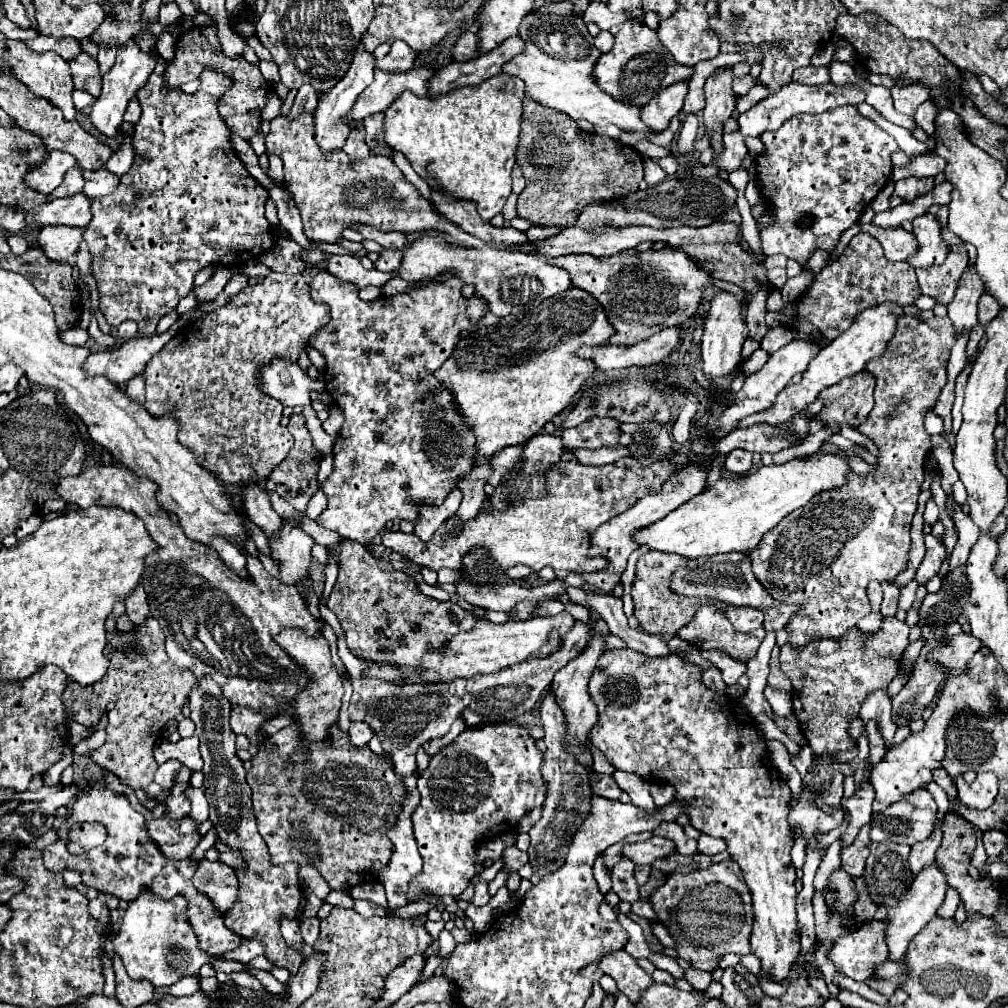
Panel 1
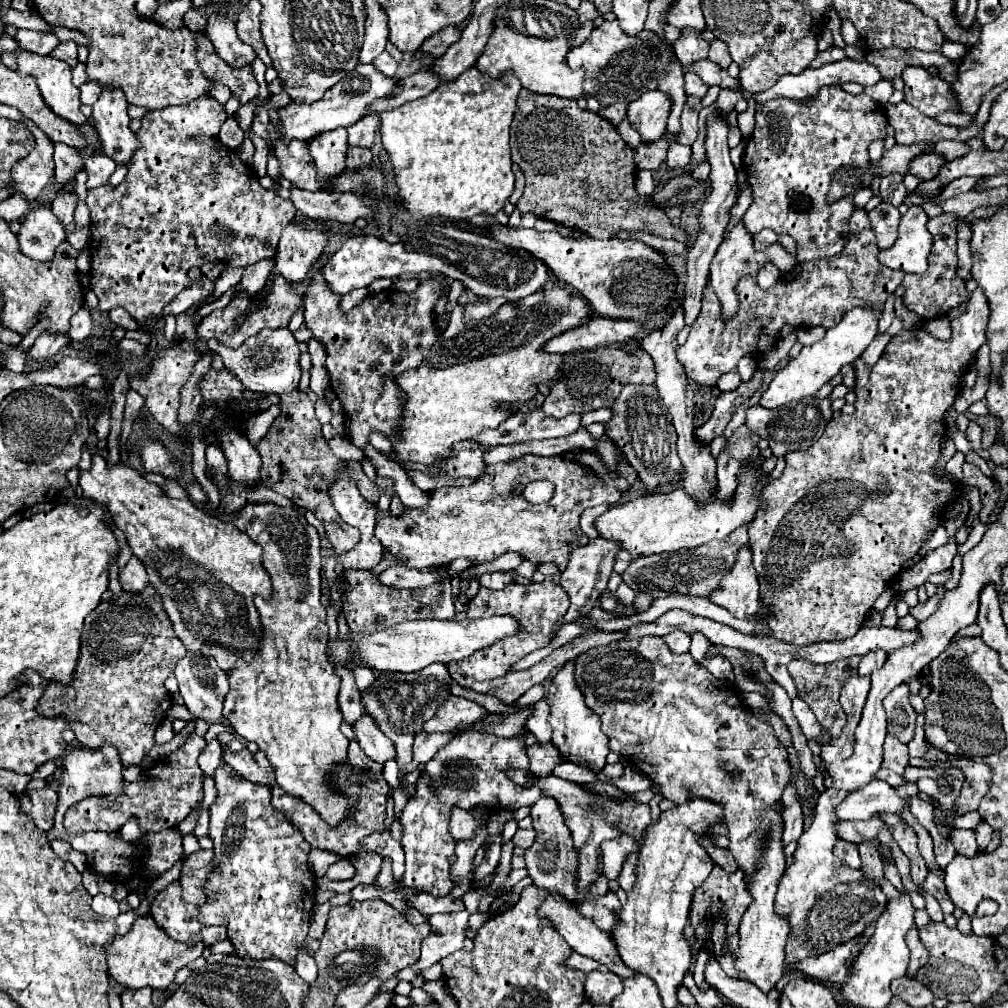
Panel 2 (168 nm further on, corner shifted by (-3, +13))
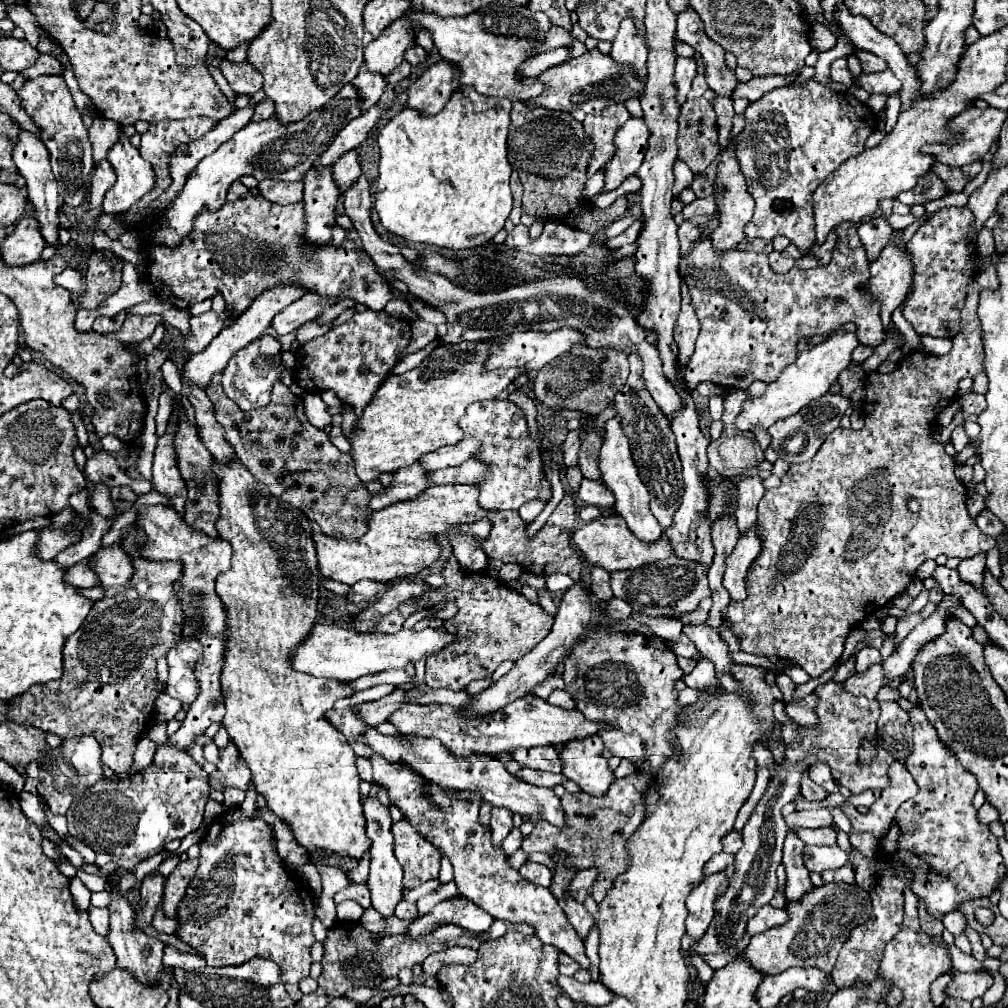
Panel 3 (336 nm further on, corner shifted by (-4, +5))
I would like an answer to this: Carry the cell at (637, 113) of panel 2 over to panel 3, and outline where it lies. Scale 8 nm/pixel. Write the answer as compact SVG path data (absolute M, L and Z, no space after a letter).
M630 118L620 132L616 132L614 146L616 152L604 170L604 188L602 192L610 192L618 188L628 176L640 168L644 160L644 148L648 142L648 128L644 128L644 118Z

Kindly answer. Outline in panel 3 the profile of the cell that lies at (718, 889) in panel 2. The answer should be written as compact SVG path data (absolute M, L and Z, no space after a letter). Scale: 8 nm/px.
M768 904L768 906L760 908L760 912L748 922L746 932L748 932L750 936L754 936L754 934L760 934L760 932L764 932L764 930L770 930L772 926L780 926L780 924L784 924L784 922L788 922L788 912L786 912L784 908L782 908L782 910L776 910L776 908L772 908L772 906Z

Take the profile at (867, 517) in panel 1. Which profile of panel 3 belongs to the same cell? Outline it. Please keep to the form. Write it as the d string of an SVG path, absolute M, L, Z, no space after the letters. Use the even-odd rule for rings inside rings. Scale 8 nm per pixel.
M992 264L986 266L968 286L968 298L960 312L964 332L952 339L952 352L946 356L912 352L892 374L868 374L866 426L862 430L836 428L812 460L792 464L782 476L782 484L766 490L758 502L758 528L764 548L748 570L748 596L742 602L730 602L722 614L728 628L740 640L742 652L792 658L810 678L818 678L844 652L848 632L862 624L876 606L884 606L904 592L922 562L934 560L940 554L948 558L972 558L996 546L996 540L980 532L968 514L967 489L954 476L954 460L944 452L942 444L932 440L930 426L956 398L958 382L984 372L984 342L976 308L980 290L996 290L998 284L996 268ZM910 496L920 502L918 512L908 510L906 502Z

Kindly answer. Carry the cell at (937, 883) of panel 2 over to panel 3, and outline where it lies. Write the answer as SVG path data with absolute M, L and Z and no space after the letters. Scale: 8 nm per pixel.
M959 910L946 914L946 916L942 918L942 922L945 926L945 929L954 934L954 936L964 934L964 930L966 930L967 926L965 916Z

